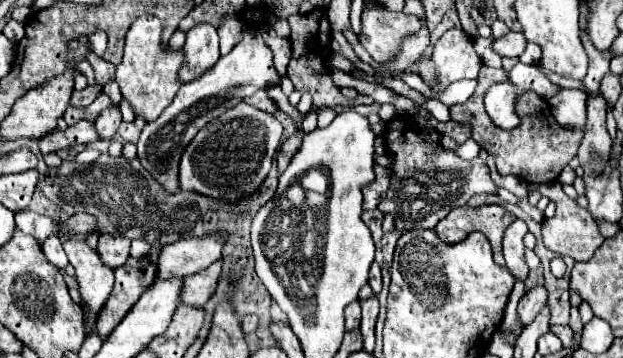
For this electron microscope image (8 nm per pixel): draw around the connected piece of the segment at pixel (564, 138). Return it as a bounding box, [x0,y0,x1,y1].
[450,66,584,184]

